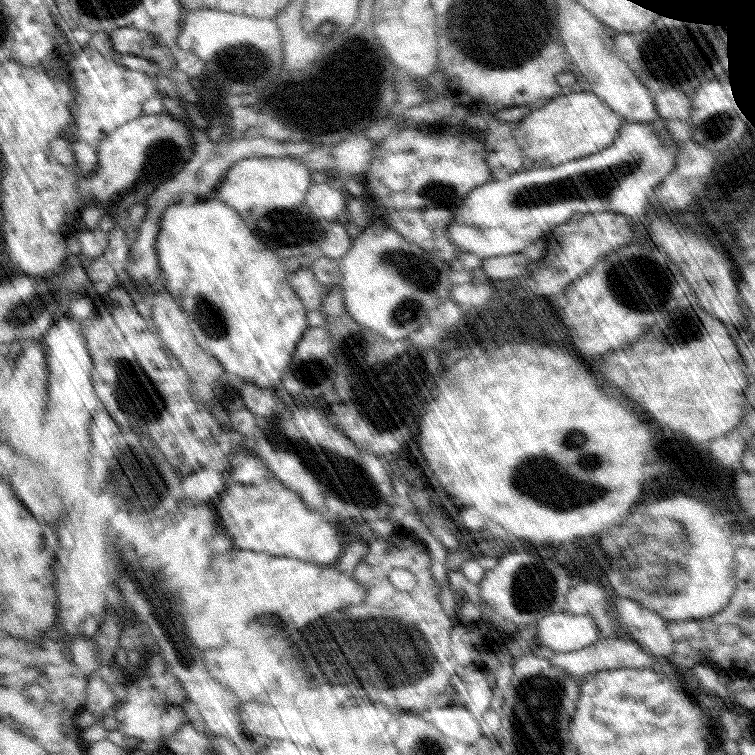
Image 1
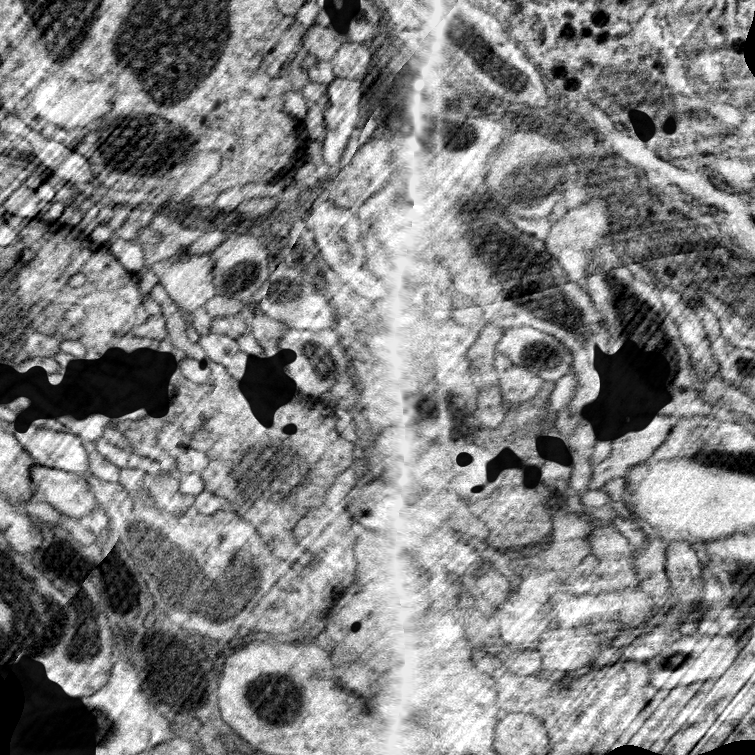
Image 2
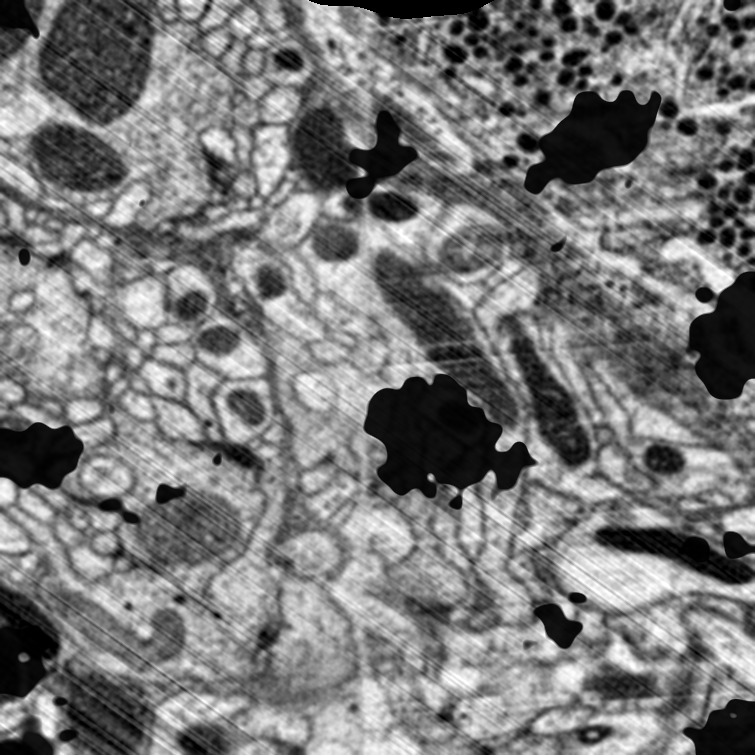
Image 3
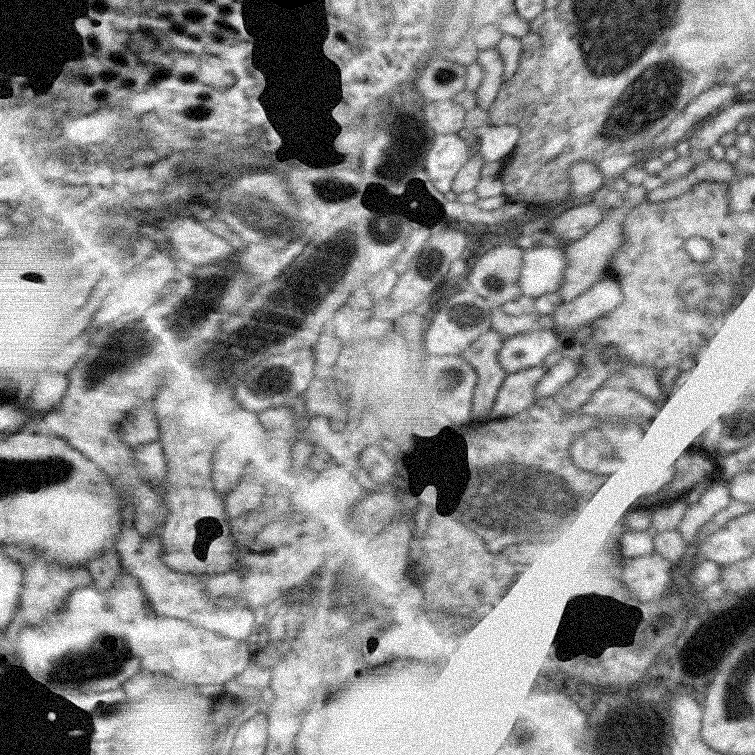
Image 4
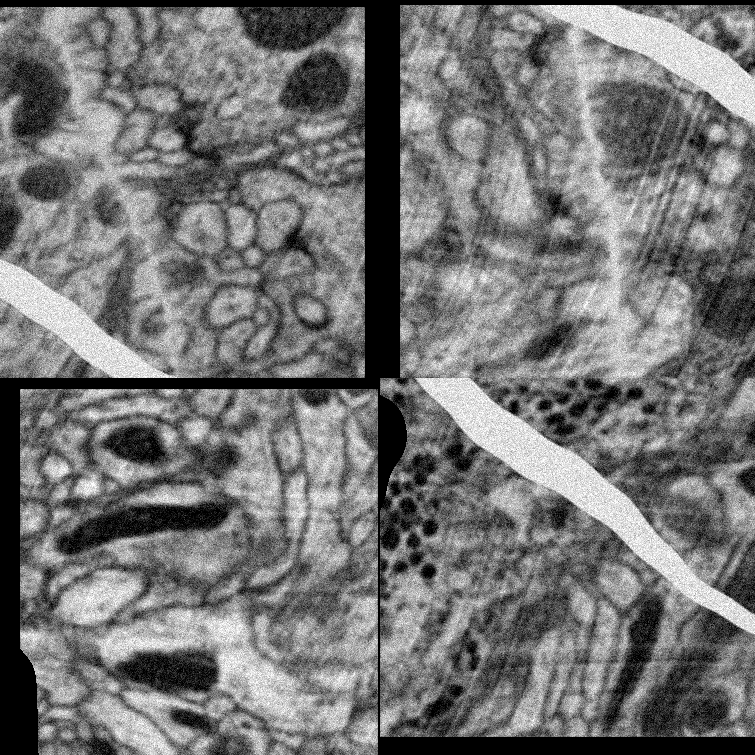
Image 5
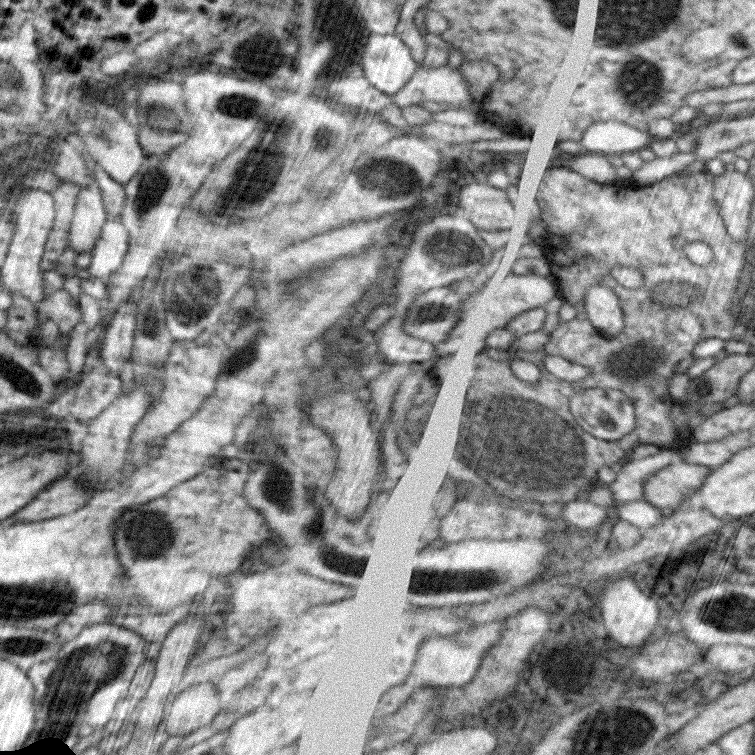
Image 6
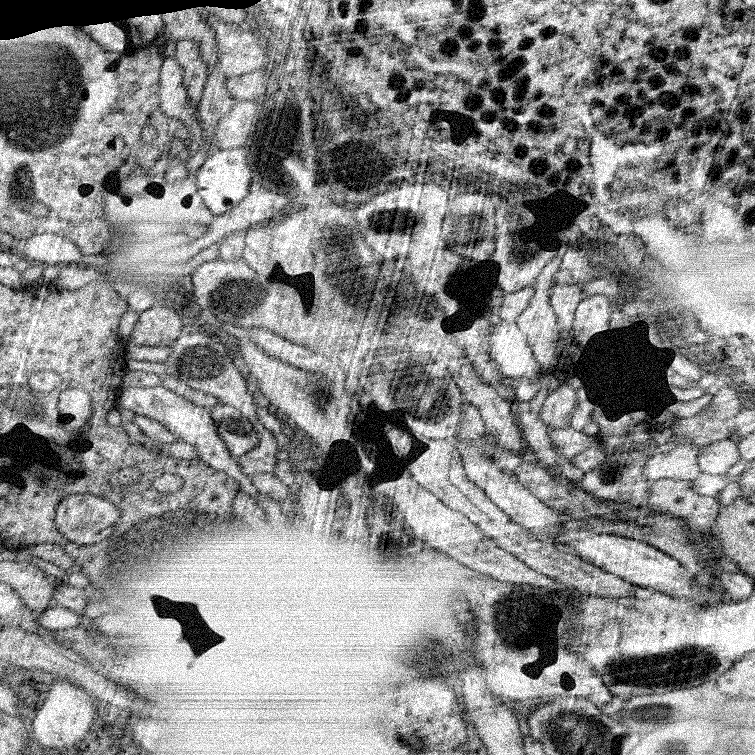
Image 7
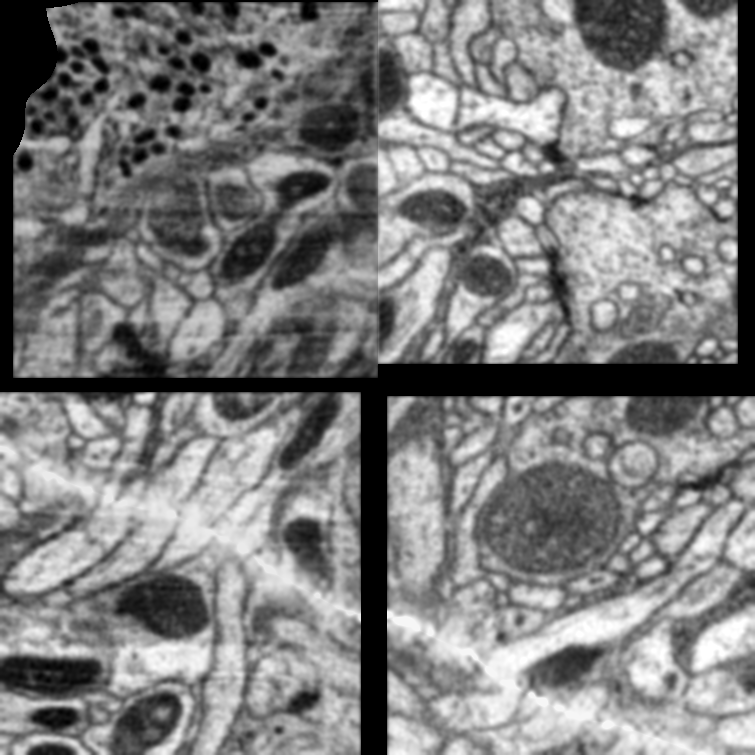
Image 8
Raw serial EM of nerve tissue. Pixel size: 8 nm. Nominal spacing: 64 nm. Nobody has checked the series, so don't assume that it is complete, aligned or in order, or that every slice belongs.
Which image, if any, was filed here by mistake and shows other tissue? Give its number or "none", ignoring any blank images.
1

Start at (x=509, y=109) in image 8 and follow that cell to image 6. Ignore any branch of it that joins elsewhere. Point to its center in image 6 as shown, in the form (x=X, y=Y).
(x=445, y=84)

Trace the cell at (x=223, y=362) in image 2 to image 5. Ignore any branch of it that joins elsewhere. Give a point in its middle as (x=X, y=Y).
(x=230, y=304)

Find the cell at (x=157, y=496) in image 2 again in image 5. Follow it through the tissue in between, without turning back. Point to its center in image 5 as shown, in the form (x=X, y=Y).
(x=725, y=163)

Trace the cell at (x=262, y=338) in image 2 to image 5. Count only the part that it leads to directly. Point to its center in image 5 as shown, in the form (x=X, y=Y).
(x=201, y=353)

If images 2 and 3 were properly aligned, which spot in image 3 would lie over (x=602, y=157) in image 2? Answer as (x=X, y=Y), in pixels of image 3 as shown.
(x=534, y=237)

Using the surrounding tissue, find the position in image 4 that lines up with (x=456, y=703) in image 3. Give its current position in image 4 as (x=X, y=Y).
(x=242, y=641)

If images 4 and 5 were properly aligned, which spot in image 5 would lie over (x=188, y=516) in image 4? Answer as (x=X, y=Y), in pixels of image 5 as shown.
(x=316, y=553)

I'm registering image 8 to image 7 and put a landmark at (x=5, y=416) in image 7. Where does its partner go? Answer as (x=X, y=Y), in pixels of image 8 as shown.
(x=669, y=324)

